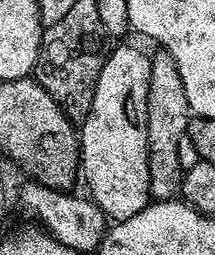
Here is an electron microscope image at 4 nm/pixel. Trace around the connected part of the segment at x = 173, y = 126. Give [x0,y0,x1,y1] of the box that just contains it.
[146,53,190,201]

